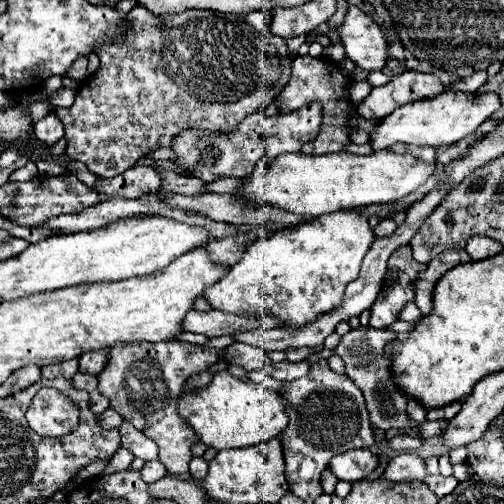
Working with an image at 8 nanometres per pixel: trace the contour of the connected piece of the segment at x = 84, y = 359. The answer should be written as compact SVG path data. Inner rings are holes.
M98 350L98 352L88 352L82 354L78 360L78 370L84 374L100 374L100 370L104 368L104 362L108 358L108 350Z

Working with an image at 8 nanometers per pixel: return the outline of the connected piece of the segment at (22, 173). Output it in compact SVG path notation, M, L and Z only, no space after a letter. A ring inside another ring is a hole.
M28 162L28 166L24 166L24 168L12 172L10 182L28 182L28 180L32 180L32 178L36 178L36 176L38 176L36 164L34 164L34 162Z

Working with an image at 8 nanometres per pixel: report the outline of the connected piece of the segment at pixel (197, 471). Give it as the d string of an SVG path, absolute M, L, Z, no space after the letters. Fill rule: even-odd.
M194 458L190 462L190 474L194 478L204 478L208 474L208 462L204 458Z

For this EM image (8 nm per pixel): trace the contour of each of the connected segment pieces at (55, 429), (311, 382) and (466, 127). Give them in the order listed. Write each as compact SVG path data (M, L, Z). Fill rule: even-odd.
M42 388L32 400L26 420L40 436L64 436L78 426L78 408L54 388Z
M318 360L312 362L310 372L304 378L286 382L286 412L288 412L288 428L282 432L282 448L284 448L284 460L286 460L286 482L290 486L290 492L300 496L302 500L306 498L316 498L322 494L320 488L320 474L328 466L330 458L346 452L350 448L370 448L374 444L374 430L368 420L368 410L364 404L364 396L360 388L344 374L336 374L330 370L328 360Z
M442 92L440 96L424 102L414 102L402 106L382 118L382 122L370 132L368 144L372 152L390 150L394 144L412 144L412 146L432 146L456 144L460 138L472 134L492 112L500 108L496 94L462 94L462 92Z

